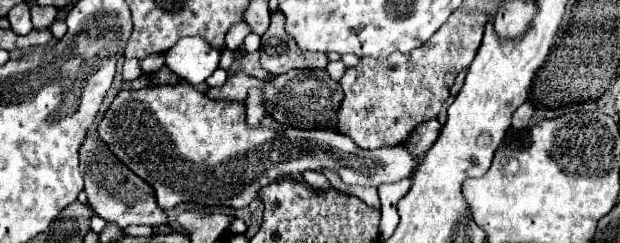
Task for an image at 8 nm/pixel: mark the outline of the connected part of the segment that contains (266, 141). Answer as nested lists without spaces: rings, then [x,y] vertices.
[[[190,84],[176,86],[150,86],[144,90],[122,90],[108,112],[104,114],[100,128],[100,138],[110,146],[110,150],[146,184],[154,188],[156,202],[162,210],[174,208],[182,202],[194,202],[200,206],[230,206],[244,208],[264,186],[282,178],[284,174],[302,174],[304,170],[332,168],[338,172],[344,184],[380,186],[382,182],[398,182],[412,178],[418,166],[418,156],[410,154],[406,144],[386,146],[378,150],[362,150],[348,136],[334,130],[284,130],[276,132],[262,124],[246,124],[246,106],[240,102],[210,100],[206,94],[198,92]]]

